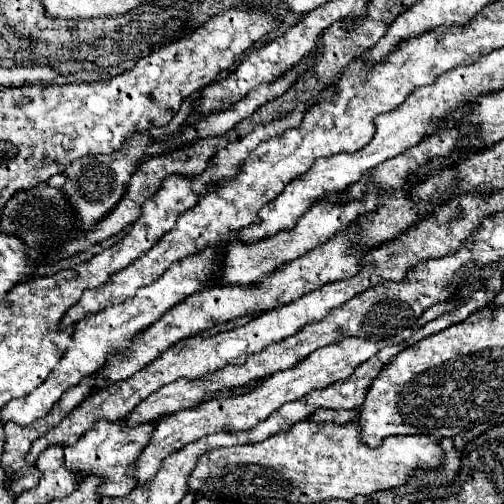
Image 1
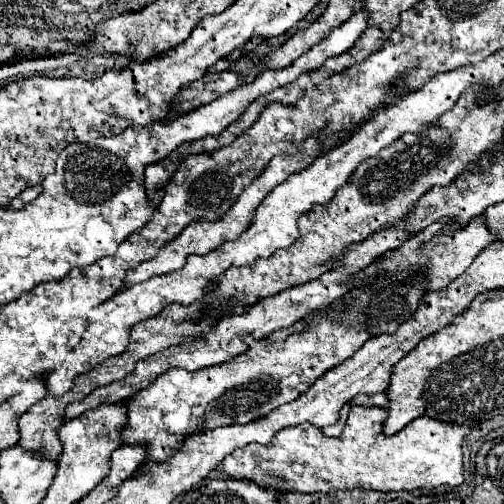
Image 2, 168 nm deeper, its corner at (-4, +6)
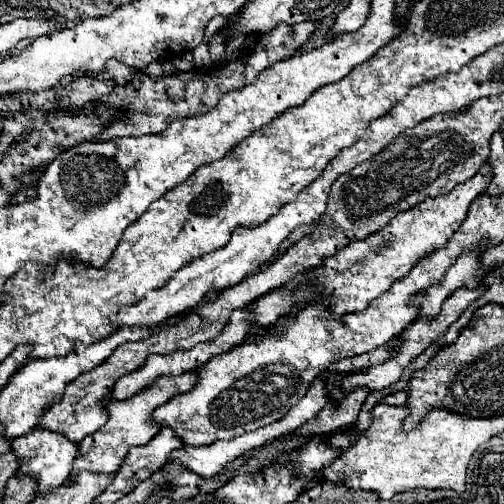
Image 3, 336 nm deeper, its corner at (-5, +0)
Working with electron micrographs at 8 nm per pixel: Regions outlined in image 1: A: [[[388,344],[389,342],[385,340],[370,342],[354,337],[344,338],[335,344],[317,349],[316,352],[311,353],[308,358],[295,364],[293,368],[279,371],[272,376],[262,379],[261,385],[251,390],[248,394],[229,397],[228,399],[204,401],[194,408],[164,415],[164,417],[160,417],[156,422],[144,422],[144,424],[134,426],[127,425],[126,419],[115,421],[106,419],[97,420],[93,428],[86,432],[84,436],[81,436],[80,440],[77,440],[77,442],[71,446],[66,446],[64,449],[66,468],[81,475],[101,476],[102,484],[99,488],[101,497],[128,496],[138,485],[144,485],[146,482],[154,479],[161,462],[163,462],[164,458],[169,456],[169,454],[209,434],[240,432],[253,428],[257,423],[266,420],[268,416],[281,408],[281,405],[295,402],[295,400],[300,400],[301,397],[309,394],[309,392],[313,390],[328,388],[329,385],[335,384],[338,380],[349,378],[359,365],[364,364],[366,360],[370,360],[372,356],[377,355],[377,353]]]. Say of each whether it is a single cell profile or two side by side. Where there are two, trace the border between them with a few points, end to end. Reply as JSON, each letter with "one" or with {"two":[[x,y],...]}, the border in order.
{"A":{"two":[[156,422],[148,444],[136,460],[135,477],[138,484]]}}

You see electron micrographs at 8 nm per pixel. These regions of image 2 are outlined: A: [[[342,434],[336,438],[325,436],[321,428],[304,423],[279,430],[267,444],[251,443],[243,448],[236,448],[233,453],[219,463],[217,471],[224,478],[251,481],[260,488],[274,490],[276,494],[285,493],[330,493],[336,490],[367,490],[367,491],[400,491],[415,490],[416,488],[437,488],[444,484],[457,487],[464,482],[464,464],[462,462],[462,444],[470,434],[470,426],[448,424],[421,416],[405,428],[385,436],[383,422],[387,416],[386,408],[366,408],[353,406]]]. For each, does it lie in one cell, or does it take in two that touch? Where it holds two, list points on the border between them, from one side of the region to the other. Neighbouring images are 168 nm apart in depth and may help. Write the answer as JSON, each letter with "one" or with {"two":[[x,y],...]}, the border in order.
{"A":"one"}

